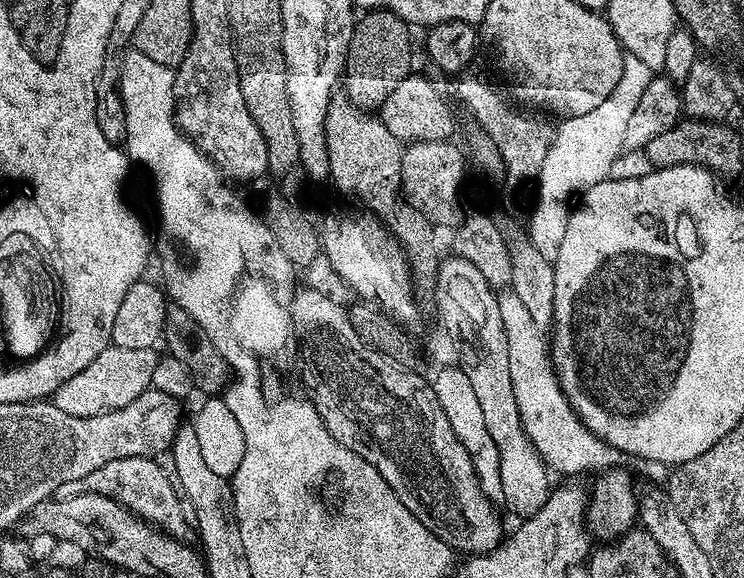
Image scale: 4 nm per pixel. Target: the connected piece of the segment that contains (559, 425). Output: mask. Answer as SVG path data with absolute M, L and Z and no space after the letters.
M514 294L499 297L502 310L502 326L506 330L506 346L510 350L510 382L514 382L514 398L518 398L518 410L524 433L538 450L553 473L561 472L564 478L576 478L579 472L600 474L617 467L622 453L599 440L578 418L570 406L566 394L552 367L550 340L545 329L534 322L530 310Z

